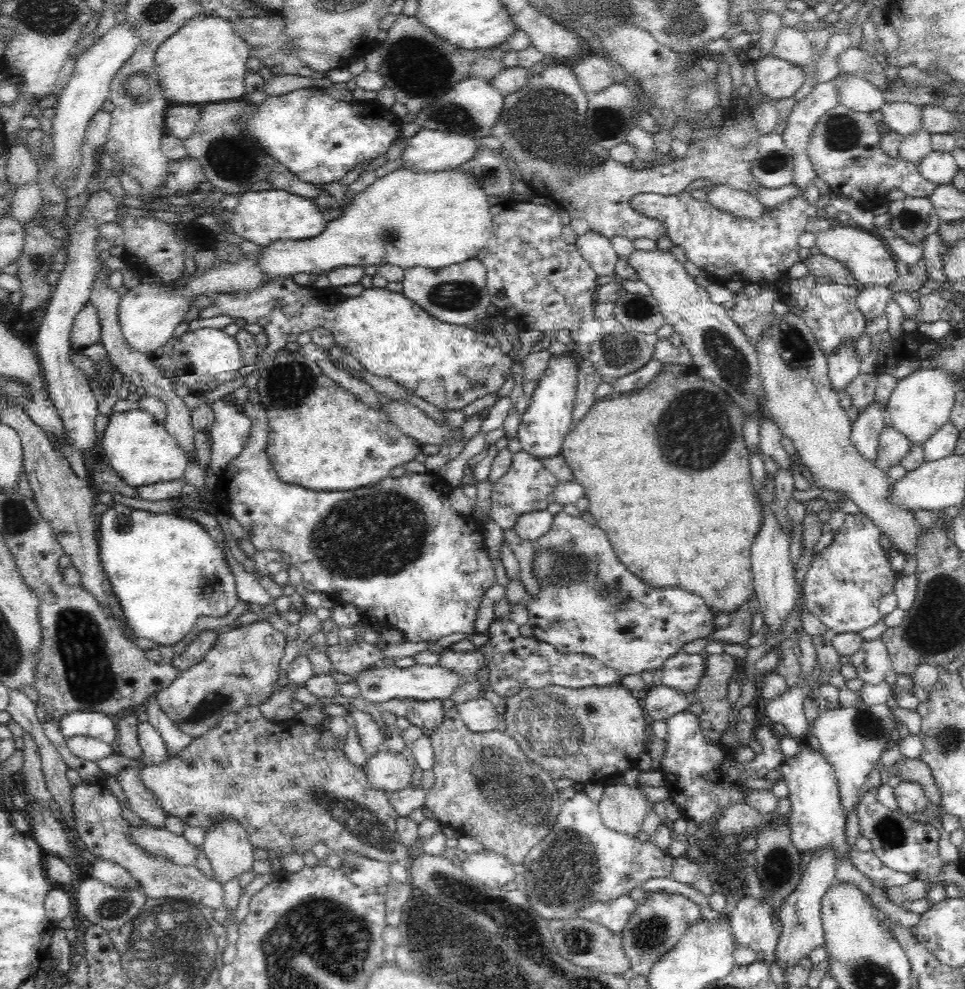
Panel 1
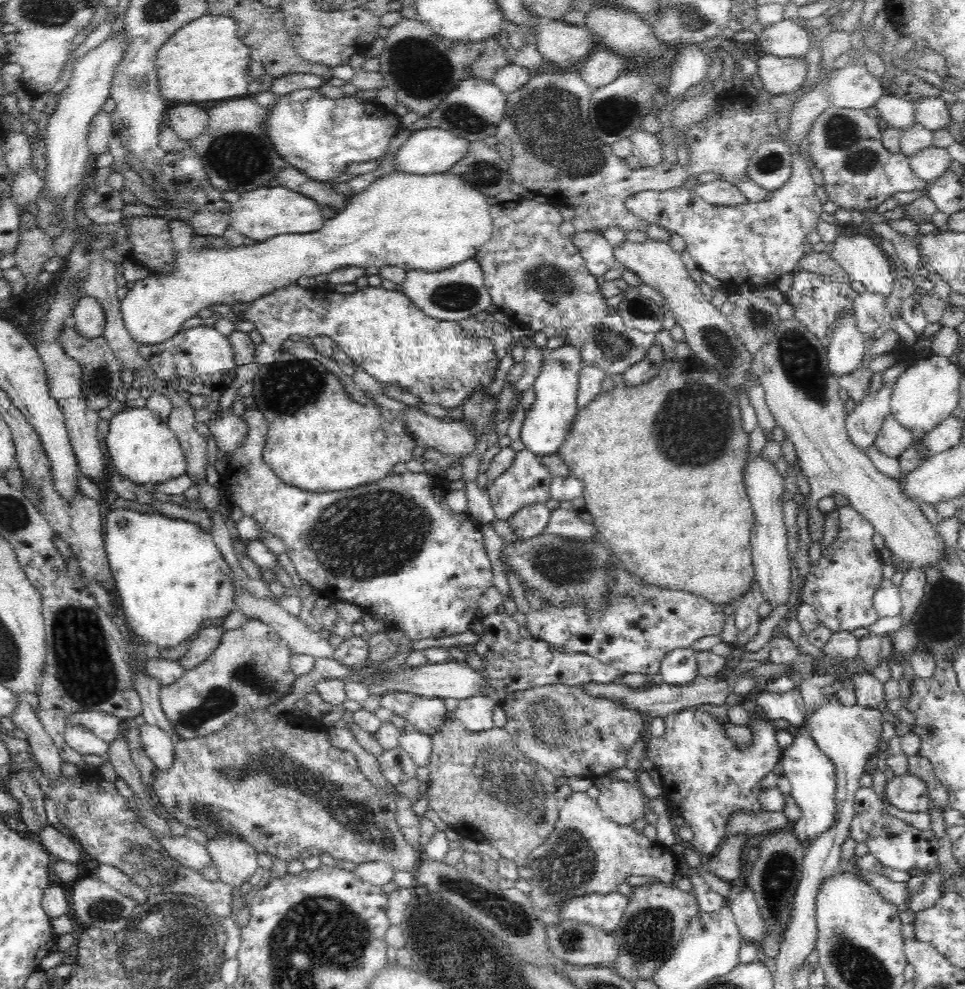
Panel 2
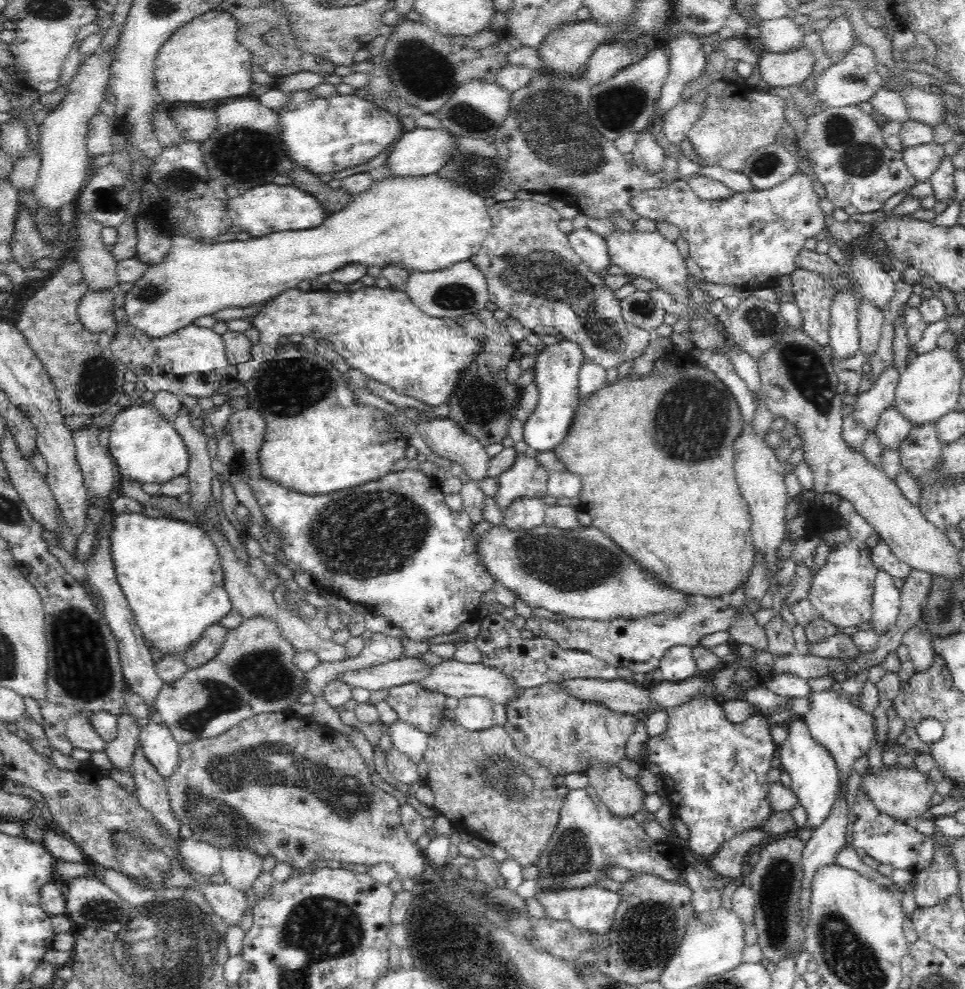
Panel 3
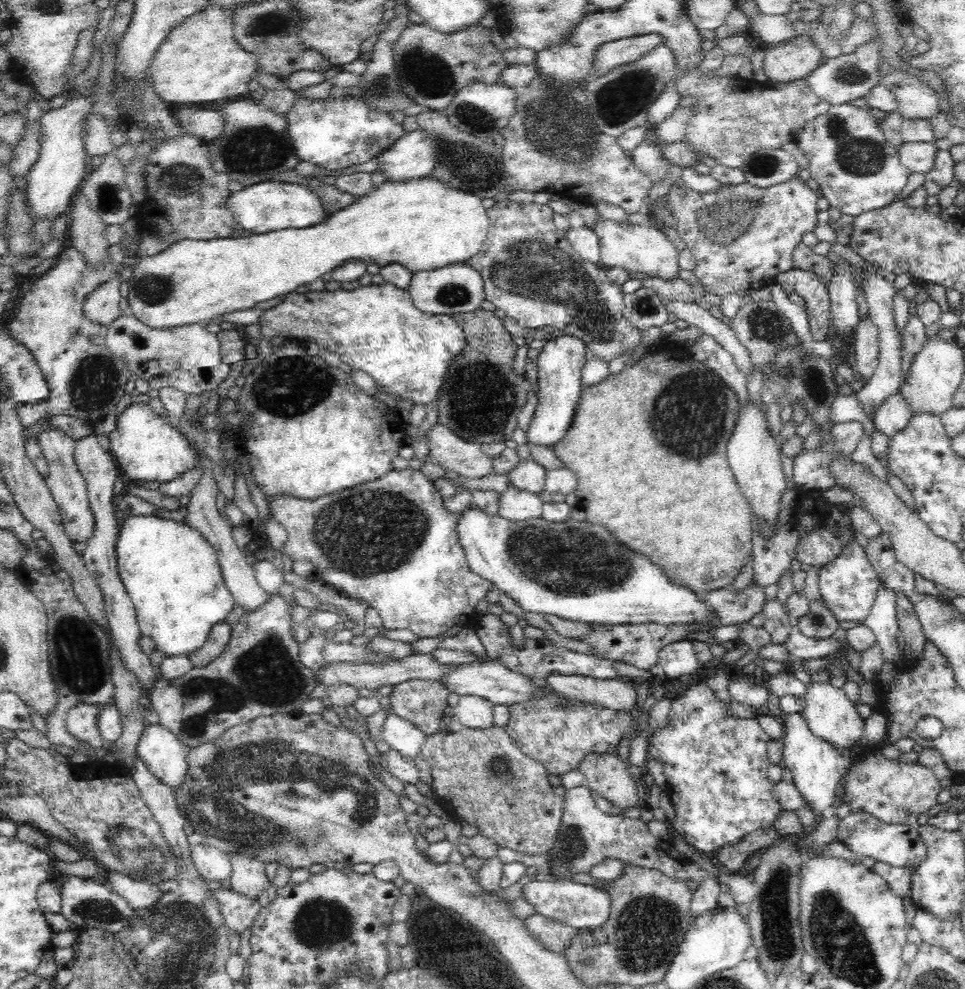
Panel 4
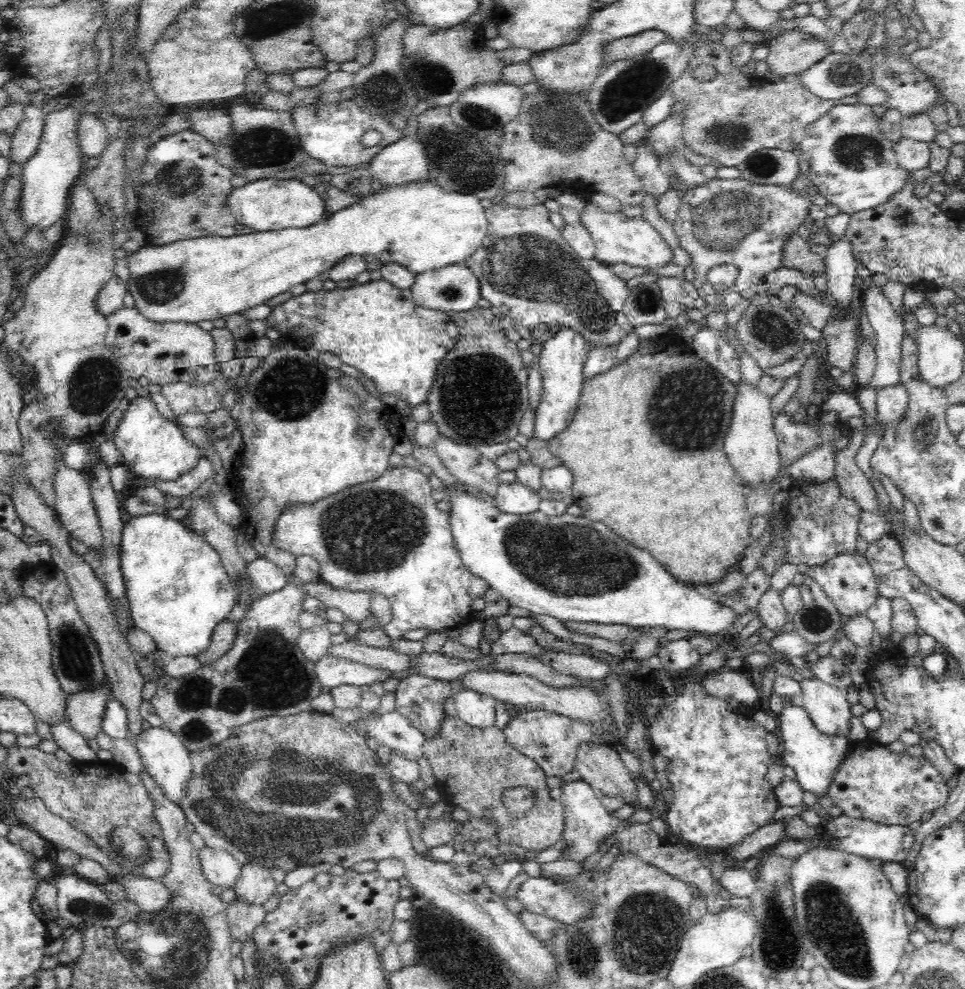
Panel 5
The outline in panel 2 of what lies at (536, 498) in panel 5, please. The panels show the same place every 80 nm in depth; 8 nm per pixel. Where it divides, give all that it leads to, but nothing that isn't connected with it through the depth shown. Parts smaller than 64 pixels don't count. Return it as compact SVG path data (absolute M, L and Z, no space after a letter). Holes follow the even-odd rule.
M545 503L531 504L516 511L508 520L510 530L516 536L527 539L535 537L547 527L551 510Z

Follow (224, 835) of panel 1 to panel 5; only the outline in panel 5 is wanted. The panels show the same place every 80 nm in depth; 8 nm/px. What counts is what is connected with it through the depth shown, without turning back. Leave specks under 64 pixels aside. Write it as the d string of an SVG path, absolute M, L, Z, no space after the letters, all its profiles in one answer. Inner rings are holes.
M242 864L240 878L234 886L235 894L248 904L264 904L276 892L276 881L270 875L270 869L259 864Z

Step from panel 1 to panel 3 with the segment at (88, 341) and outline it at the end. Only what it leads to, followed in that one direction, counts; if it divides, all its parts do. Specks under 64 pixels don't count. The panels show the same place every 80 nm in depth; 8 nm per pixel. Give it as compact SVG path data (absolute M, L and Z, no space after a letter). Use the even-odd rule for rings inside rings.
M104 289L103 291L88 291L82 298L77 308L77 315L84 330L92 333L108 332L114 322L114 296L116 290Z

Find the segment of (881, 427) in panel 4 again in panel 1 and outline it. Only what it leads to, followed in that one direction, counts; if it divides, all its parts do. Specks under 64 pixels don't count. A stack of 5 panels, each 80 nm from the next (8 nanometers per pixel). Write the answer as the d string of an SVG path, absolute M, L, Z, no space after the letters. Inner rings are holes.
M890 423L886 424L879 436L876 467L887 474L887 468L899 464L911 446L912 443L908 442L904 435L897 434Z

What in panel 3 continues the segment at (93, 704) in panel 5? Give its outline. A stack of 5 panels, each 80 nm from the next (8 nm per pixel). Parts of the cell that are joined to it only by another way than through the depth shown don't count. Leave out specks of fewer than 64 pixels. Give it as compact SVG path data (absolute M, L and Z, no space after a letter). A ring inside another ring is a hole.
M78 712L68 719L66 737L74 748L82 748L90 753L104 751L107 746L107 742L92 727L89 712Z

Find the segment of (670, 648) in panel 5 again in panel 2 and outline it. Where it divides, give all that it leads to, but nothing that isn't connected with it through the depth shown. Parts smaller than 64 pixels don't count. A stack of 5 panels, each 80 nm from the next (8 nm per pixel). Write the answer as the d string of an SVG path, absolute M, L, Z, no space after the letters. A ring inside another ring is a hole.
M692 647L676 649L661 660L659 670L663 682L669 685L687 685L699 675L695 651Z

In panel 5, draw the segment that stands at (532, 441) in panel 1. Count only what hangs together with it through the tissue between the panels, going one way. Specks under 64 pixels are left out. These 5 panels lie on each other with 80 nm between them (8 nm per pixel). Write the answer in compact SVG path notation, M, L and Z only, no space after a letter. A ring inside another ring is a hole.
M564 327L555 332L543 344L539 354L540 374L542 377L542 394L535 410L533 437L548 442L559 435L570 424L578 406L584 384L584 364L591 344L580 332Z

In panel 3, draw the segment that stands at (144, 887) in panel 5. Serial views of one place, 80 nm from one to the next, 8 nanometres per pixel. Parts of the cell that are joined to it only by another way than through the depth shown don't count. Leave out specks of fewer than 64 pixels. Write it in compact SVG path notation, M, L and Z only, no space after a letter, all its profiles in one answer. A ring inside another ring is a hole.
M114 869L104 870L102 880L132 907L140 908L148 904L156 893L154 890L140 886L140 883L134 882L129 876Z

